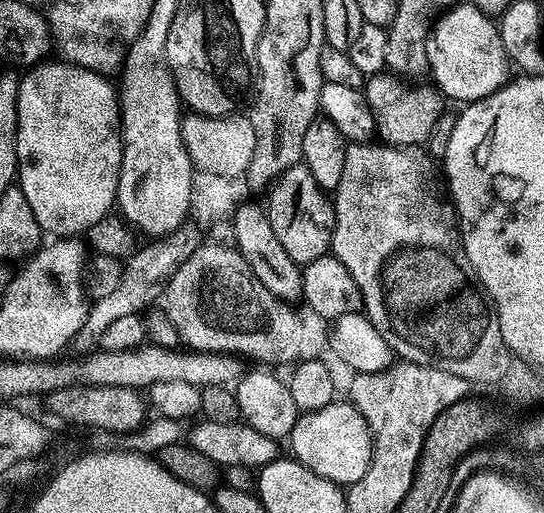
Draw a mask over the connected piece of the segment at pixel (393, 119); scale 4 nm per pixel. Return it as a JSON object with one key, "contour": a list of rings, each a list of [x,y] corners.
{"contour":[[[390,71],[369,74],[364,81],[364,92],[366,94],[366,102],[374,115],[377,134],[381,137],[385,144],[395,147],[422,147],[427,144],[432,135],[432,131],[436,127],[436,123],[444,115],[444,98],[433,84],[418,85],[422,83],[411,83],[409,80],[403,79],[401,76],[395,75]]]}

